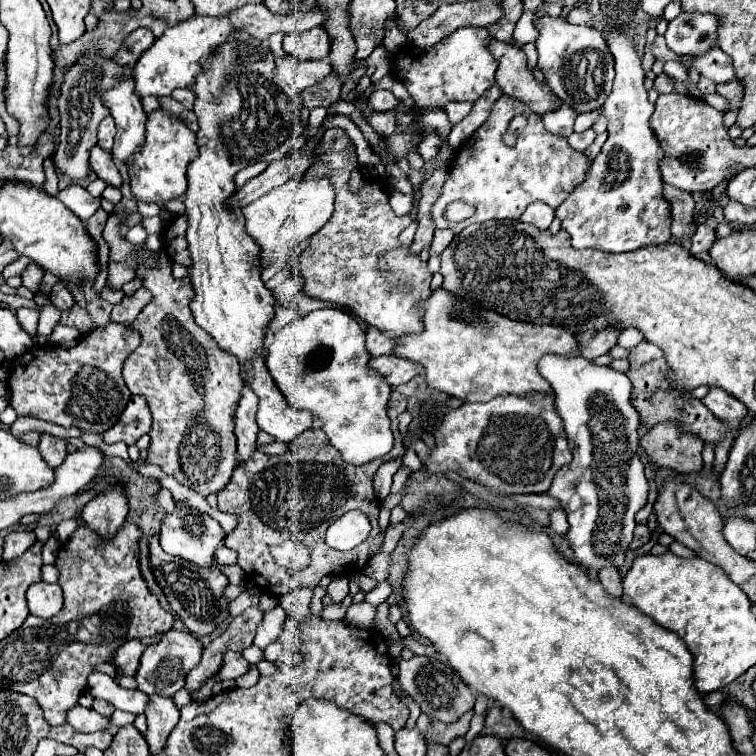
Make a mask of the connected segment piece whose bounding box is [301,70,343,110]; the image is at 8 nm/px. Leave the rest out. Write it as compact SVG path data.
M331 70L329 76L325 76L321 82L317 82L315 86L309 86L309 88L303 90L303 94L301 94L303 104L309 110L315 108L315 106L329 108L331 104L335 104L339 100L341 86L343 86L343 80L339 78L339 74L335 70Z

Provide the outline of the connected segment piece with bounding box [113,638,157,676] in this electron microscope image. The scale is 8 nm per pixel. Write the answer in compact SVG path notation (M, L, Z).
M137 638L137 640L129 640L125 646L121 646L121 650L117 650L117 654L113 656L113 662L117 664L119 674L123 676L131 676L137 672L139 666L139 658L145 652L145 646L155 644L157 638Z

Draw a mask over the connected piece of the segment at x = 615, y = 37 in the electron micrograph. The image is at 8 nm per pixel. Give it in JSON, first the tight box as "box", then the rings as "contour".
{"box":[555,28,671,252],"contour":[[[613,28],[605,32],[607,46],[615,58],[615,82],[613,90],[603,106],[603,114],[607,116],[607,132],[609,138],[601,148],[601,154],[597,154],[585,174],[585,180],[575,186],[575,190],[555,208],[555,218],[561,220],[561,228],[569,232],[573,248],[595,248],[603,252],[619,252],[619,240],[621,246],[629,248],[643,248],[649,244],[663,244],[671,238],[671,214],[669,204],[665,202],[661,194],[661,172],[659,172],[659,160],[661,160],[661,148],[657,140],[653,138],[653,130],[649,128],[649,118],[653,114],[653,104],[647,100],[647,90],[643,86],[643,68],[641,58],[635,52],[635,42],[631,36],[627,36],[623,30]]]}

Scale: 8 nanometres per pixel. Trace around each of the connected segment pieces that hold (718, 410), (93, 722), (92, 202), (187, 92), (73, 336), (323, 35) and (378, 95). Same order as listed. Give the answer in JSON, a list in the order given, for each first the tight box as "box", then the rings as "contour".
[{"box":[701,388,747,432],"contour":[[[709,388],[709,392],[705,394],[705,398],[701,398],[701,402],[719,418],[727,420],[731,430],[735,432],[737,428],[737,422],[741,422],[741,418],[747,414],[747,408],[735,400],[733,396],[729,396],[725,390],[721,388]]]},{"box":[67,706,109,732],"contour":[[[75,706],[73,710],[69,710],[67,722],[79,732],[97,732],[109,728],[109,718],[103,718],[99,712],[85,706]]]},{"box":[57,184,99,220],"contour":[[[71,184],[65,190],[57,192],[57,198],[71,210],[75,212],[81,220],[87,220],[89,216],[95,214],[95,206],[99,206],[97,198],[93,198],[83,186]]]},{"box":[171,88,195,110],"contour":[[[177,88],[171,94],[173,100],[177,100],[179,104],[183,104],[187,110],[193,110],[193,102],[195,102],[195,92],[191,88]]]},{"box":[49,324,81,348],"contour":[[[57,324],[53,329],[49,341],[55,346],[71,348],[79,343],[81,333],[74,327]]]},{"box":[283,26,331,60],"contour":[[[317,26],[301,34],[285,34],[283,50],[297,60],[325,60],[329,58],[331,38],[325,26]]]},{"box":[369,90,397,110],"contour":[[[375,90],[369,96],[369,106],[375,110],[393,110],[397,106],[397,98],[389,90]]]}]

